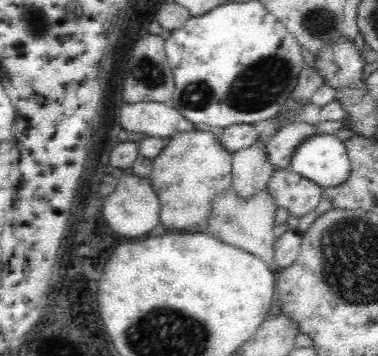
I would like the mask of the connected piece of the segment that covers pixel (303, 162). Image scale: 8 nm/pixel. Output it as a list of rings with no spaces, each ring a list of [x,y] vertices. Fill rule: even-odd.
[[[320,132],[297,146],[288,168],[311,179],[323,191],[330,191],[347,181],[351,161],[345,142],[335,134]]]

